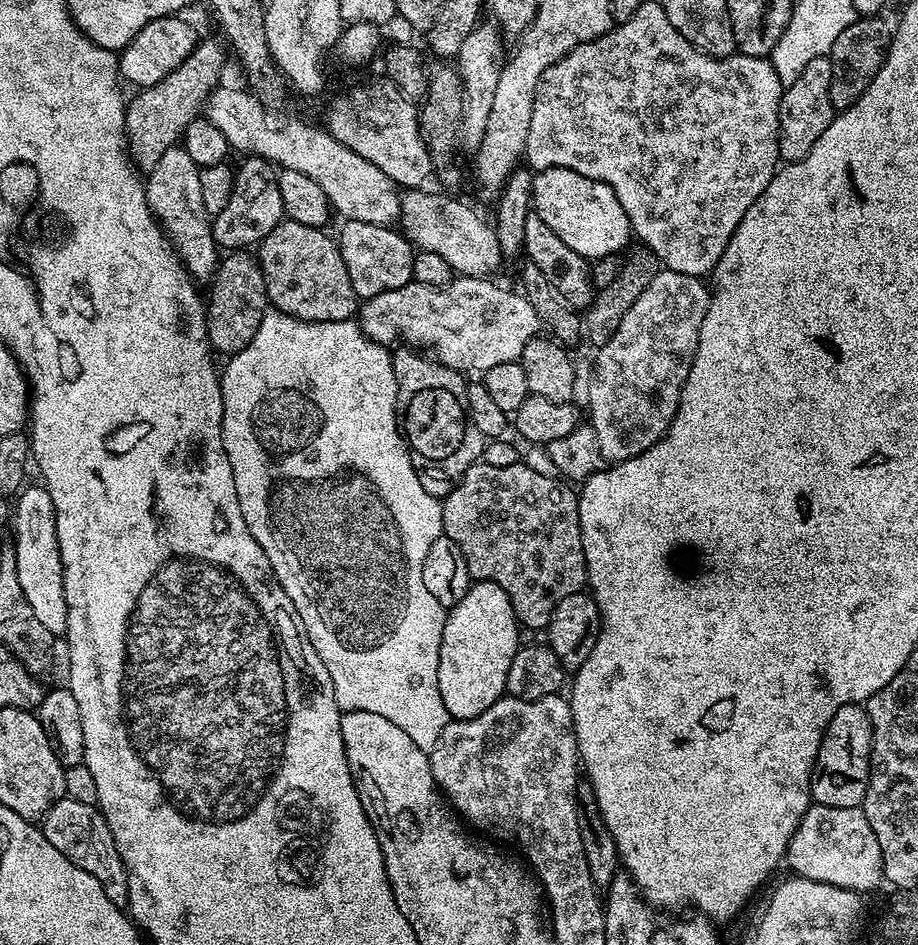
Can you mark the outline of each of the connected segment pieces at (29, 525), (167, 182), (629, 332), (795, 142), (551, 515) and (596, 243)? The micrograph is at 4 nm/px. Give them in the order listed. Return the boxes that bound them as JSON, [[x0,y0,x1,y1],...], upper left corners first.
[[12,486,68,637],[144,147,218,282],[588,268,709,462],[778,56,834,162],[440,462,588,629],[532,167,631,259]]

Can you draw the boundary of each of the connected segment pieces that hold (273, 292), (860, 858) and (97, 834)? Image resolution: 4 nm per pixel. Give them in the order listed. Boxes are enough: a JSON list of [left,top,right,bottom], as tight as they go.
[[258,218,358,322],[786,803,884,894],[42,799,128,909]]

